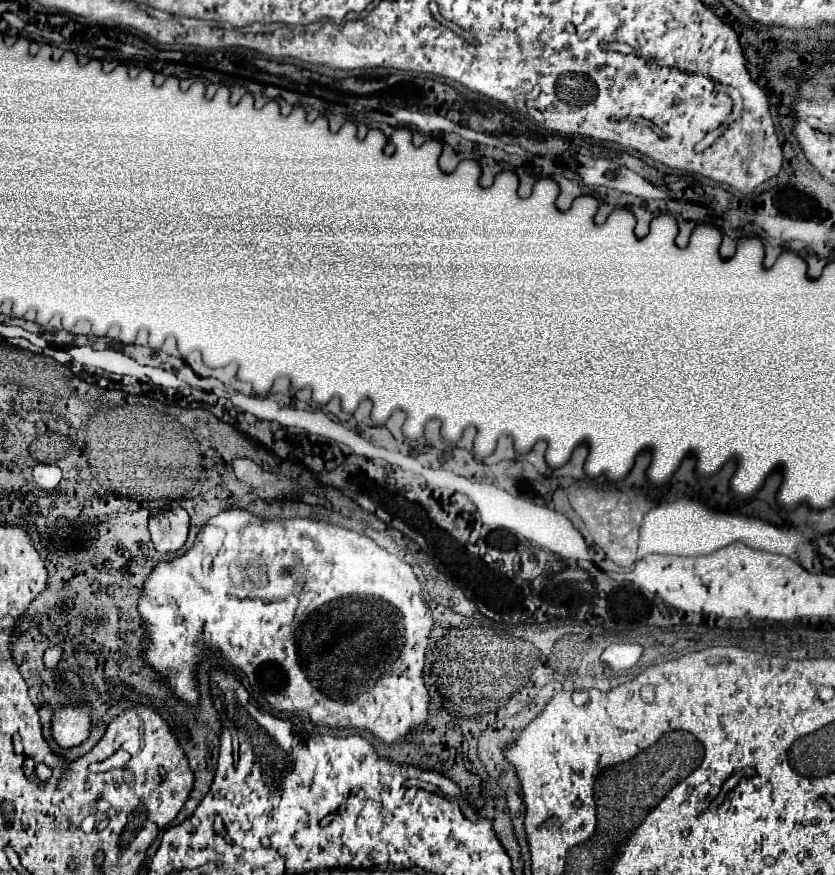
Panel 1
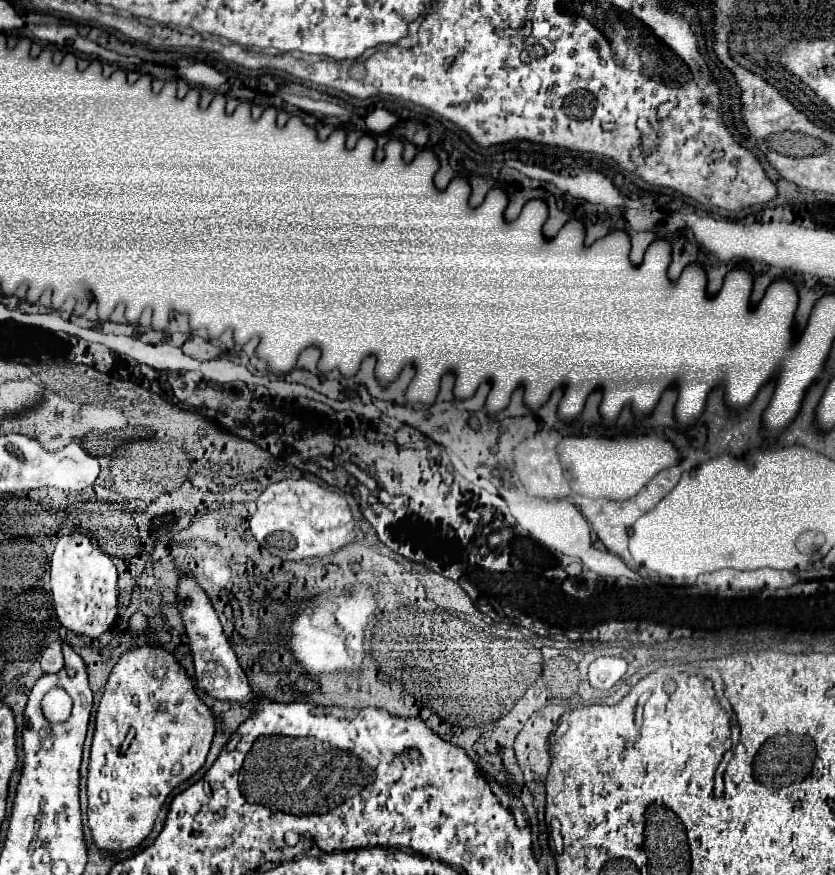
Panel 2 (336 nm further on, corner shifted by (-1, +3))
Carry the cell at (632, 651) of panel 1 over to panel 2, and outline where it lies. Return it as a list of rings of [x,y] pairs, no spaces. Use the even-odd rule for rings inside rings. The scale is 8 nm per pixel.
[[[597,657],[589,665],[589,683],[597,689],[611,689],[627,671],[627,661],[623,657]]]

